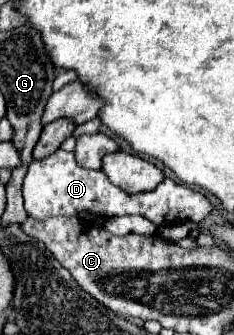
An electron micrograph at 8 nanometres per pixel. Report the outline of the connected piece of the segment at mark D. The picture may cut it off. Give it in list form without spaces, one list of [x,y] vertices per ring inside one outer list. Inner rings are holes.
[[[57,150],[45,160],[33,160],[23,178],[23,198],[25,210],[29,216],[37,220],[45,220],[51,216],[77,216],[79,212],[95,212],[103,216],[131,216],[139,214],[151,220],[155,226],[173,224],[173,222],[201,222],[209,212],[211,204],[201,194],[187,186],[175,184],[171,178],[165,178],[155,190],[143,194],[125,194],[121,188],[113,188],[111,180],[105,178],[103,170],[87,170],[75,162],[73,152]]]

